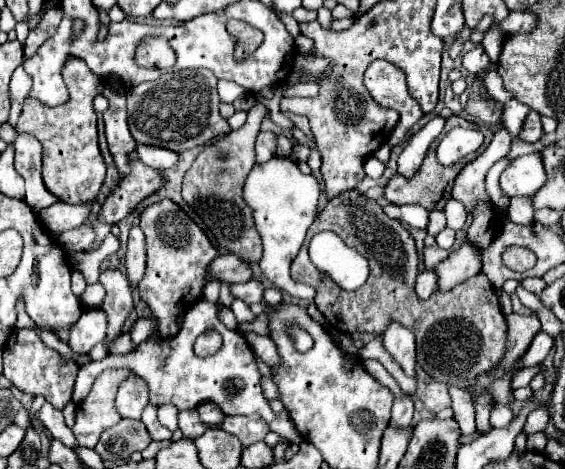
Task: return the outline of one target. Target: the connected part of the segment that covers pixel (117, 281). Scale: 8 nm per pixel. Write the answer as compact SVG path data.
M118 270L102 272L100 282L106 288L106 298L100 308L104 310L104 314L108 318L108 330L106 330L106 338L88 352L88 356L92 360L102 360L104 356L108 356L108 344L120 336L122 326L134 308L130 284L122 272L118 272Z

